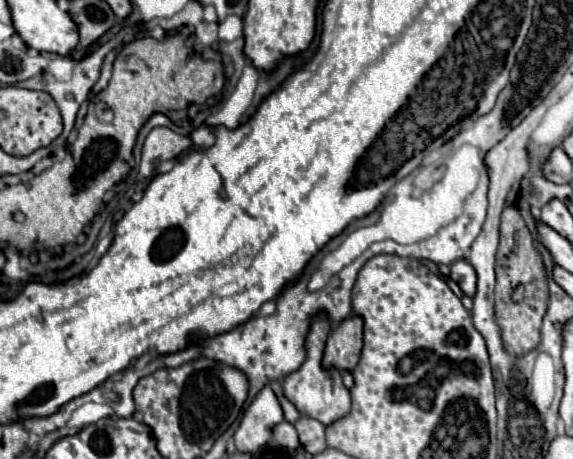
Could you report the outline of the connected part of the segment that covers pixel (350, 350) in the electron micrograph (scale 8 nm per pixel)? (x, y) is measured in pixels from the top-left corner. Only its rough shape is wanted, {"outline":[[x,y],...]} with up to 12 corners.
{"outline":[[350,315],[326,339],[324,369],[352,371],[362,319]]}

